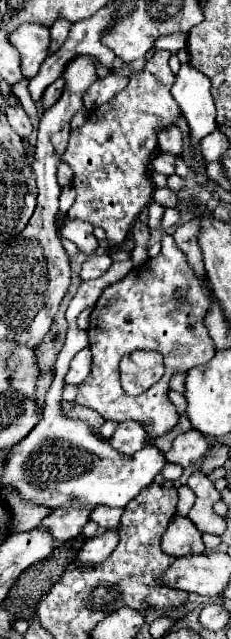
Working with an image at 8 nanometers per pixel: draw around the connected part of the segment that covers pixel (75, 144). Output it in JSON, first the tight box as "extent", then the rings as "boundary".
{"extent":[63,51,181,245],"boundary":[[[157,51],[139,73],[131,75],[131,81],[123,91],[119,91],[109,103],[93,109],[83,127],[71,129],[69,145],[63,153],[63,161],[73,169],[71,187],[77,193],[75,203],[69,209],[69,217],[79,217],[89,221],[93,227],[101,227],[107,235],[109,245],[119,245],[129,235],[129,229],[133,227],[137,215],[151,203],[153,183],[147,171],[153,155],[159,153],[157,131],[173,125],[175,119],[181,115],[175,99],[169,93],[169,87],[175,79],[169,69],[169,57],[171,53]]]}

